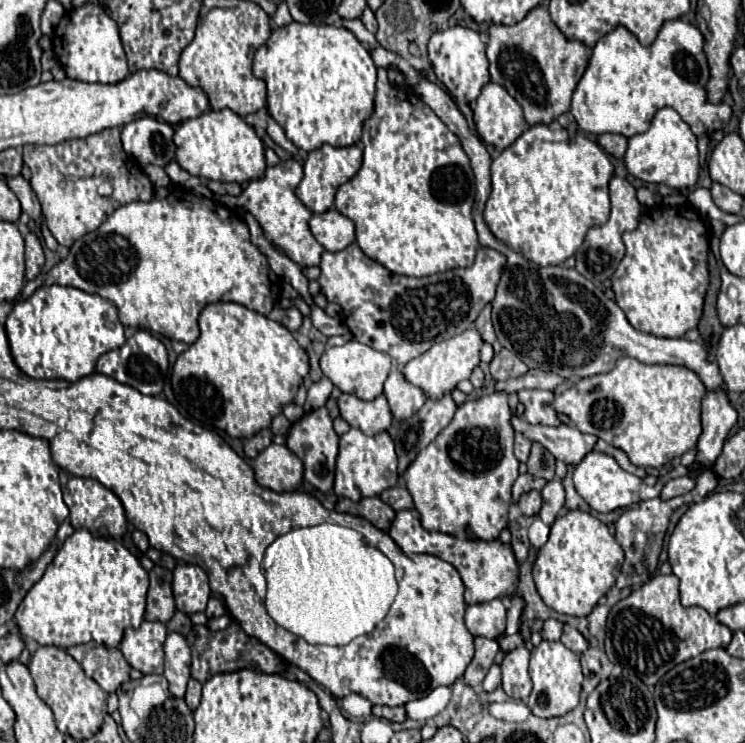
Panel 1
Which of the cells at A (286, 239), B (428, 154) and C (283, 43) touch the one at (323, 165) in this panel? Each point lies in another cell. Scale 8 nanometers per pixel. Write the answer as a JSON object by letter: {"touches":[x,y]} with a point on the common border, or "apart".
{"A":{"touches":[298,186]},"B":{"touches":[352,176]},"C":{"touches":[333,146]}}

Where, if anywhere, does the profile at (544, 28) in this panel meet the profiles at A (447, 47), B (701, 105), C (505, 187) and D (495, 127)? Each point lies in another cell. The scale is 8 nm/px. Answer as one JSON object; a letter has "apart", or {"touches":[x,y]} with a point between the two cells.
{"A":{"touches":[487,60]},"B":{"touches":[579,81]},"C":{"touches":[540,123]},"D":{"touches":[512,97]}}

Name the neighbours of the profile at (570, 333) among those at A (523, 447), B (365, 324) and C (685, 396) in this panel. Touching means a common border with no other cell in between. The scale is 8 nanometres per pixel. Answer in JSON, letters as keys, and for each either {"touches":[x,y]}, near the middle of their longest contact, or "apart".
{"A":"apart","B":{"touches":[502,267]},"C":{"touches":[648,363]}}

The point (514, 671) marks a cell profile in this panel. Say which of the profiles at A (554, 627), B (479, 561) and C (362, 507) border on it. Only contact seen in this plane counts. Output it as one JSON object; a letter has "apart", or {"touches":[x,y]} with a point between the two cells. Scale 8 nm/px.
{"A":"apart","B":"apart","C":"apart"}

